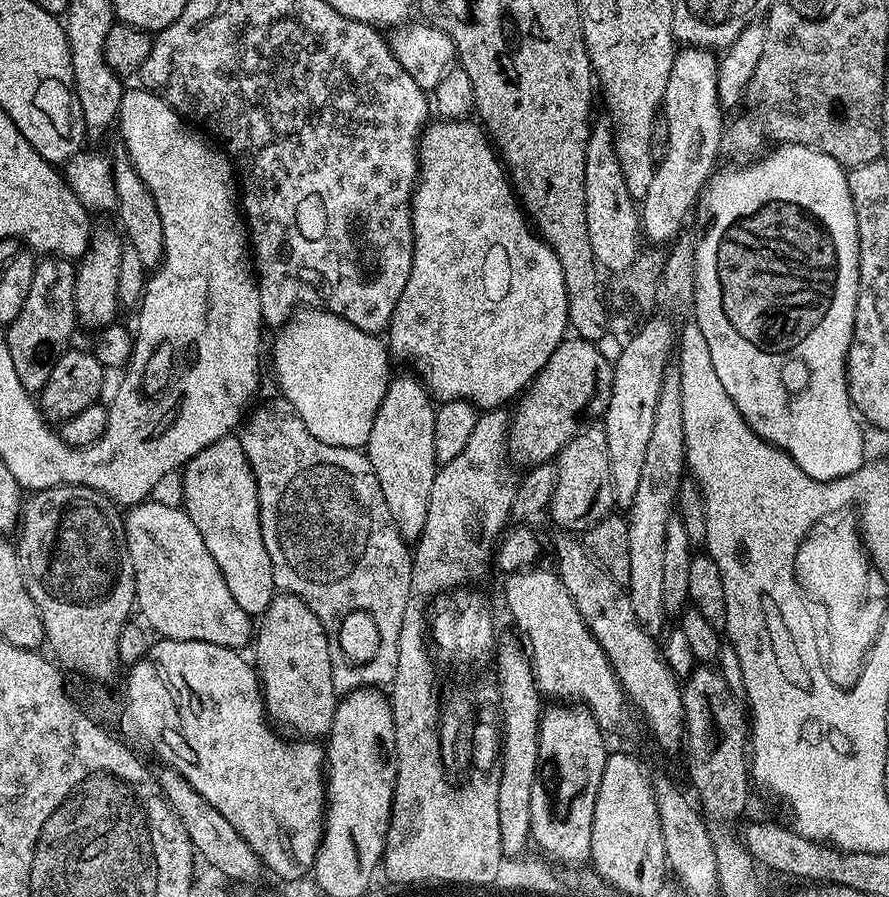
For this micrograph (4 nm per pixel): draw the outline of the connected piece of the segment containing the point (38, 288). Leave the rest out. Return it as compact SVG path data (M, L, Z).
M44 258L39 261L34 270L34 282L30 282L30 294L26 294L26 306L22 306L22 314L18 314L18 318L14 318L14 322L7 325L6 335L8 338L8 349L10 350L10 358L14 358L14 370L18 370L18 382L22 382L22 386L29 390L39 390L46 386L46 382L50 378L50 370L54 370L54 366L58 362L58 358L62 358L62 354L67 352L73 343L72 335L78 329L78 321L76 319L76 307L74 306L74 282L76 281L76 264L71 260L63 258Z

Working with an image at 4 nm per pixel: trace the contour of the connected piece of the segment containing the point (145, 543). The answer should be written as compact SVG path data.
M151 498L143 504L131 505L124 516L124 537L130 550L130 562L134 562L135 607L144 615L143 623L149 629L152 627L157 632L157 637L166 640L210 642L214 646L237 650L244 650L247 644L249 647L253 643L253 617L248 616L246 610L238 606L238 602L234 602L234 594L230 594L230 586L226 586L222 570L218 570L218 562L210 558L210 550L206 550L206 542L202 542L198 526L194 526L183 507L162 506Z

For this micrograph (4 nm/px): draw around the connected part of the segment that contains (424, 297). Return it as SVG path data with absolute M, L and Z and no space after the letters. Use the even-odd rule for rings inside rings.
M437 119L435 122L429 123L424 129L423 136L420 137L420 175L418 183L412 194L412 233L414 234L414 254L412 255L412 265L410 266L410 278L406 282L406 290L402 290L402 298L398 298L398 306L394 308L392 321L389 322L386 329L386 347L393 357L396 356L406 363L412 364L411 371L415 373L419 379L423 380L424 387L437 401L445 400L468 400L476 405L480 410L500 410L505 407L507 400L515 401L529 387L537 374L546 366L547 359L554 353L555 348L565 340L566 333L569 331L568 323L568 303L566 302L566 278L562 274L562 262L558 262L558 254L554 254L554 250L534 231L533 225L526 219L526 213L512 187L512 181L506 171L505 165L502 163L501 157L498 155L497 149L494 147L493 141L486 135L485 129L479 123L473 122L471 119L463 120L445 120Z

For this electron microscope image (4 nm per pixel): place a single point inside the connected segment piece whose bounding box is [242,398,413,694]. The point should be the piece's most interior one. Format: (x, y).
(331, 541)

